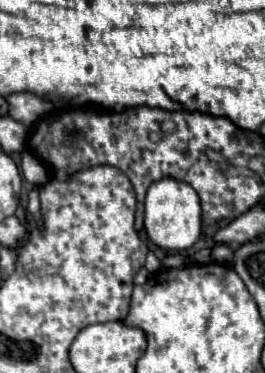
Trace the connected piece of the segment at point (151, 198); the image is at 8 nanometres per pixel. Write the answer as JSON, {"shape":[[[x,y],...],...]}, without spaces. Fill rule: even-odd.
{"shape":[[[163,177],[147,189],[145,197],[145,231],[149,239],[163,249],[189,249],[201,237],[201,205],[195,189],[173,177]]]}

